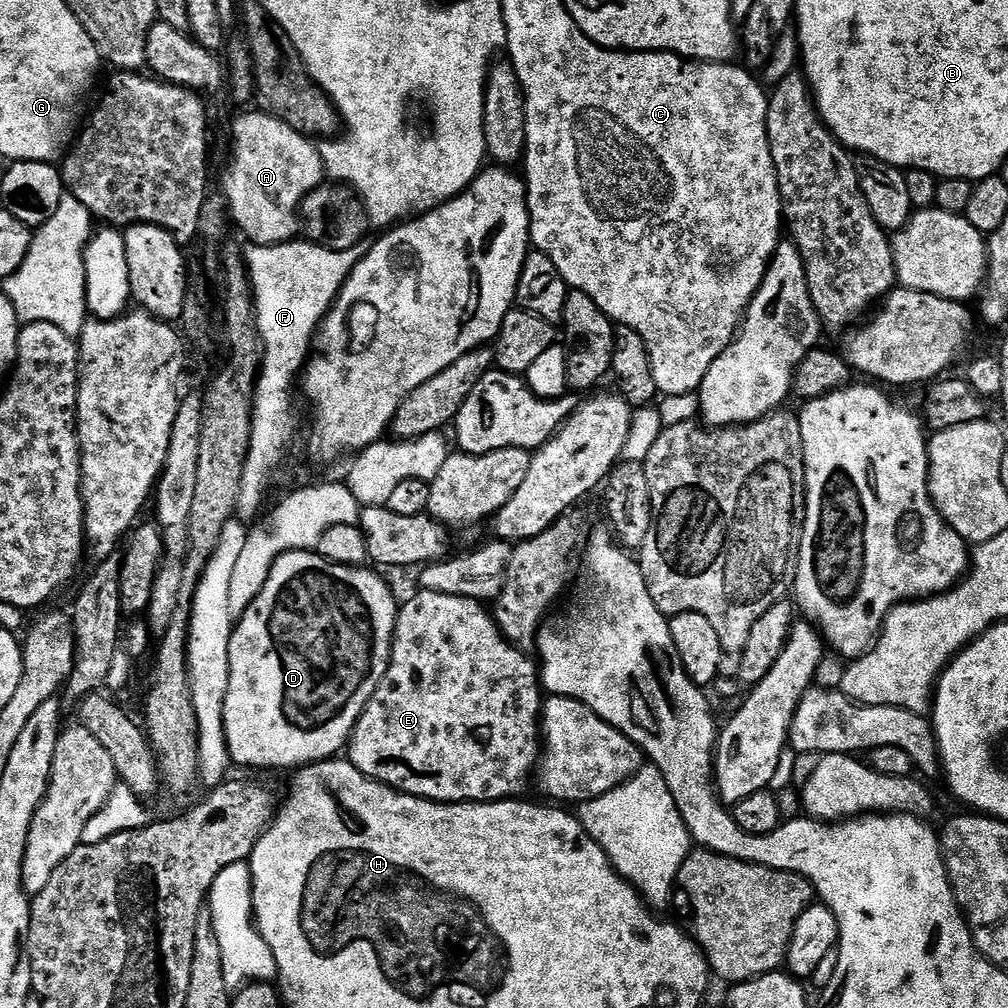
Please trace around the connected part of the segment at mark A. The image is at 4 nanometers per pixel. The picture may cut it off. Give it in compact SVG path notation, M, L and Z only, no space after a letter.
M259 110L251 111L242 113L232 124L232 157L228 160L228 170L224 174L222 196L227 203L231 223L244 231L245 241L254 244L286 244L295 241L301 231L300 203L306 194L325 183L324 163L319 147L309 137L286 126L286 122L277 116L267 116Z

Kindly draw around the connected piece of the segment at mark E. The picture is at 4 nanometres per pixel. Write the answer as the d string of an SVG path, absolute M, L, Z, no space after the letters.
M423 590L417 591L417 596L412 596L408 601L399 605L396 614L396 633L392 635L392 657L388 663L386 674L382 678L382 682L378 686L378 690L370 698L370 702L366 706L366 710L358 718L356 729L352 731L352 739L346 748L347 759L352 761L352 764L363 774L369 776L371 780L381 780L383 784L388 784L391 788L398 792L405 792L407 796L420 796L424 800L434 800L437 802L447 802L449 804L462 804L465 802L491 802L494 800L510 800L520 798L525 795L524 791L528 788L528 779L533 779L534 769L537 767L538 761L542 755L542 681L538 671L538 664L535 659L528 657L529 653L523 648L517 648L515 644L510 643L503 634L500 633L500 628L496 624L496 617L491 611L488 612L483 603L470 598L462 598L454 594L442 594L441 592L426 592Z

